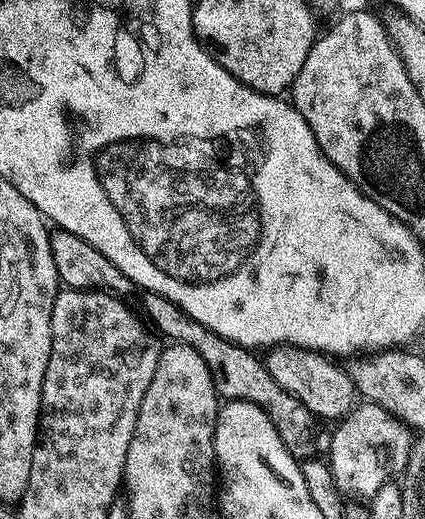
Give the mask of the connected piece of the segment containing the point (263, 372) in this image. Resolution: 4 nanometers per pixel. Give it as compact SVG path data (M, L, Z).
M143 292L141 298L144 308L149 312L148 319L151 318L155 322L154 327L160 337L168 336L166 338L168 341L193 346L193 350L197 350L197 354L205 358L205 366L209 366L209 374L224 401L244 400L261 406L261 410L269 414L269 422L277 426L277 434L281 434L281 442L285 442L285 450L289 450L289 454L293 454L296 460L302 462L316 455L315 436L311 433L311 423L313 423L311 411L292 392L283 388L278 375L274 371L270 372L255 357L258 355L252 349L229 342L221 338L221 334L201 326L201 322L189 318L189 314L181 310L181 306L169 302L169 298L161 294Z

